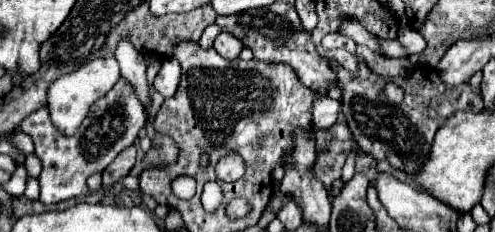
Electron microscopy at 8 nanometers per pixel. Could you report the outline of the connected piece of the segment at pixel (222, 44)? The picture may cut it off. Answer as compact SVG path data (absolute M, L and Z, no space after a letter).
M222 32L214 42L214 50L226 60L236 60L238 54L242 52L242 48L244 48L244 44L236 36L226 34L226 32Z

